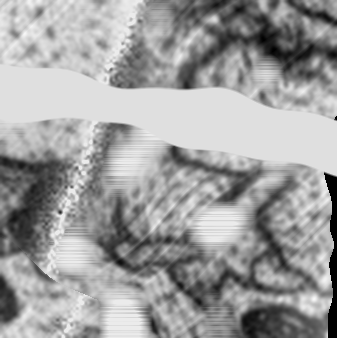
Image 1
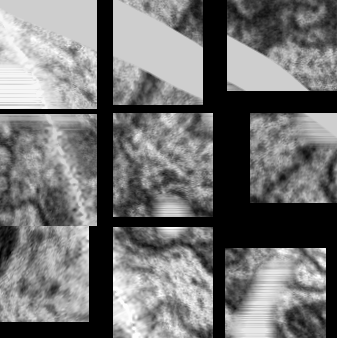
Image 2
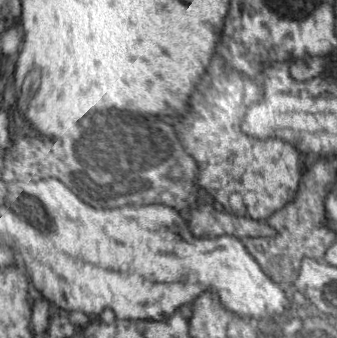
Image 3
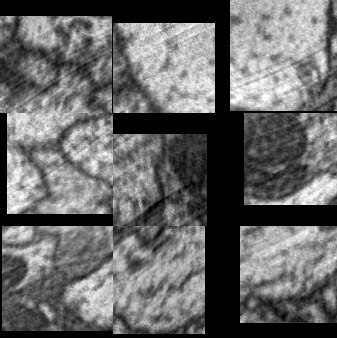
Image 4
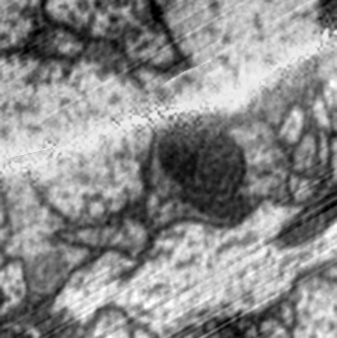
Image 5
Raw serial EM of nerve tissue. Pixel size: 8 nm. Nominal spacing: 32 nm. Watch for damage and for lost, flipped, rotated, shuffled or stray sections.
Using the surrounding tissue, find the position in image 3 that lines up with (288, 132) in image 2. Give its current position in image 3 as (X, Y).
(283, 161)

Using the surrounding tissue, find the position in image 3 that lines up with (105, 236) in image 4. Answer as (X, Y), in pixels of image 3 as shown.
(267, 251)

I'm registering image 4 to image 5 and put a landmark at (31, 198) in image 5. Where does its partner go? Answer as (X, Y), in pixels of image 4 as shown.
(74, 173)

